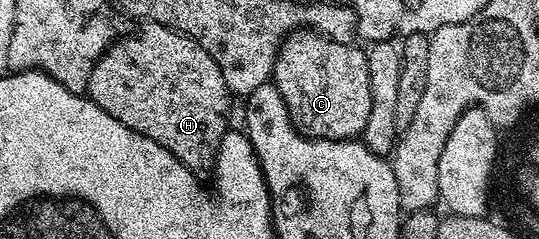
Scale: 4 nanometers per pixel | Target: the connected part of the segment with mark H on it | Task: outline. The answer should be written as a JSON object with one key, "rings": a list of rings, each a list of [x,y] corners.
{"rings":[[[148,22],[143,27],[144,29],[141,32],[138,30],[117,40],[111,48],[104,51],[96,59],[95,64],[92,66],[86,95],[89,100],[95,102],[102,110],[106,110],[106,114],[110,114],[110,118],[118,118],[118,122],[122,122],[122,126],[126,126],[146,138],[154,138],[154,142],[158,142],[158,146],[166,146],[166,150],[170,150],[170,154],[174,154],[174,158],[178,158],[178,162],[182,162],[187,168],[191,168],[193,172],[197,174],[211,173],[216,167],[216,159],[220,153],[222,138],[230,130],[230,124],[228,124],[230,93],[226,82],[222,78],[222,70],[218,70],[218,62],[214,62],[214,58],[210,58],[210,54],[206,54],[206,50],[202,50],[202,46],[197,40],[192,40],[189,36],[183,36],[180,32],[174,31],[173,28],[167,28],[161,24]]]}

